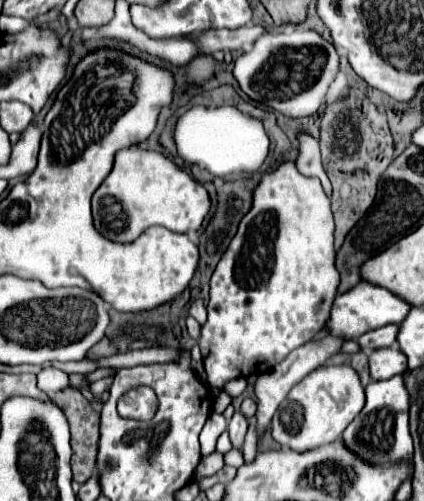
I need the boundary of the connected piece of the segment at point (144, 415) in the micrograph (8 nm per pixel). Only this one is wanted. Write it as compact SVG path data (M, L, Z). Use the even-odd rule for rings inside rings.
M137 386L119 398L117 412L123 418L145 422L155 416L157 404L157 396L153 390L149 390L149 386Z

